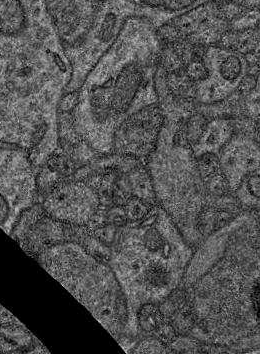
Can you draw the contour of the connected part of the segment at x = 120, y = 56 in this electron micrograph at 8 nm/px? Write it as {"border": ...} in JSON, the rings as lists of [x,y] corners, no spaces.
{"border":[[[127,18],[114,43],[100,57],[77,92],[77,104],[70,112],[73,127],[98,155],[114,152],[115,133],[126,119],[158,104],[154,73],[163,46],[156,29],[144,18]]]}

